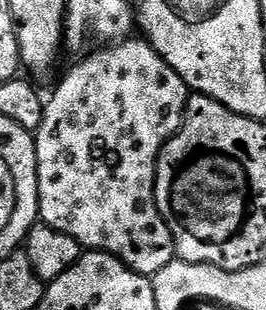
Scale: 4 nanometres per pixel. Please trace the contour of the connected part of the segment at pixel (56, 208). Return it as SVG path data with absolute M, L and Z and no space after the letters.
M129 38L104 46L101 52L92 52L85 60L80 60L64 76L64 81L56 88L56 93L47 97L44 105L42 126L34 134L36 141L36 165L38 166L38 194L40 195L39 219L62 234L70 234L80 243L81 249L105 252L118 258L130 270L149 278L167 268L176 256L176 247L170 230L156 205L156 163L164 143L175 134L184 120L184 107L188 104L190 89L183 78L164 61L143 38Z

